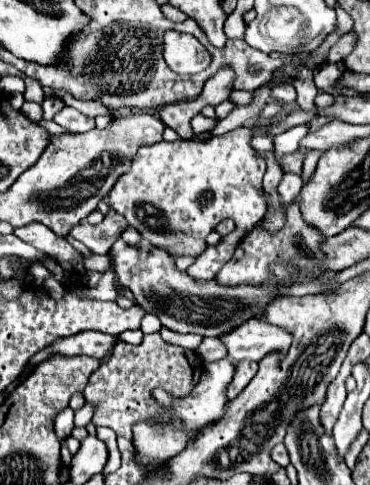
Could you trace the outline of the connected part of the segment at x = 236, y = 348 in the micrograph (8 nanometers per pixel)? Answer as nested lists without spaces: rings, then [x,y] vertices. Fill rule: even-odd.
[[[251,318],[249,322],[243,322],[241,326],[237,326],[237,330],[223,334],[219,340],[227,346],[231,360],[239,362],[249,358],[259,362],[265,354],[273,350],[285,354],[285,350],[291,344],[291,334],[277,326]]]

